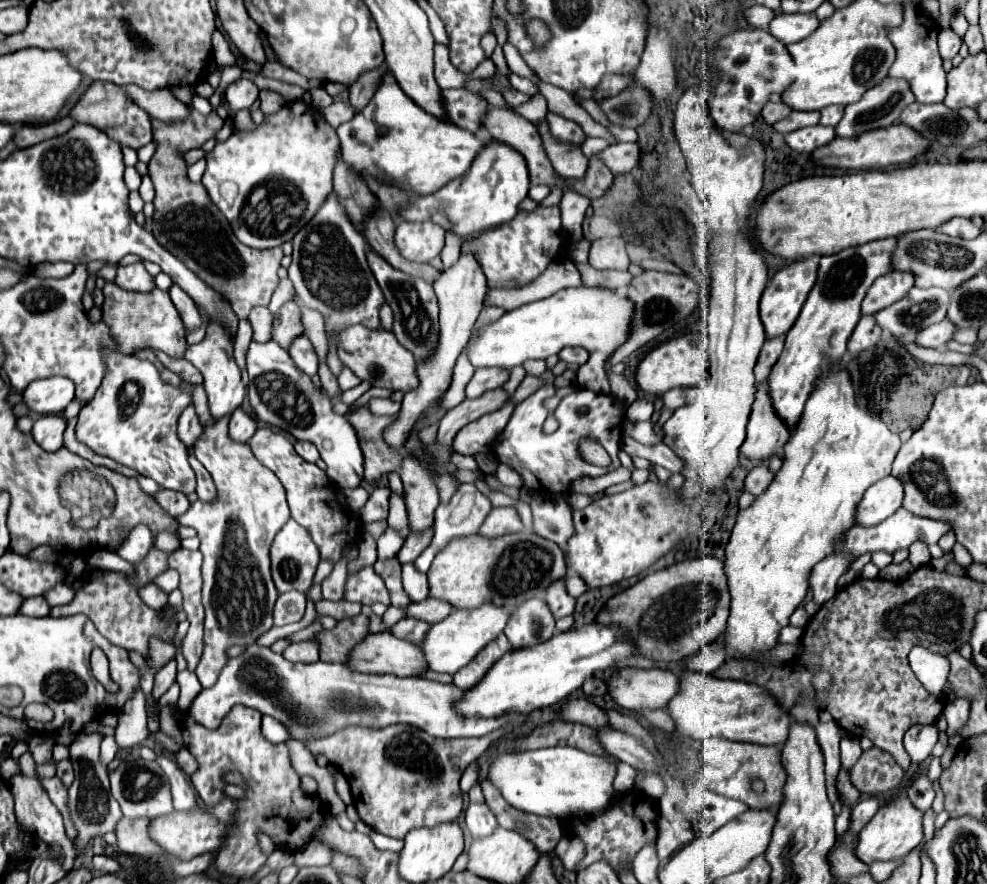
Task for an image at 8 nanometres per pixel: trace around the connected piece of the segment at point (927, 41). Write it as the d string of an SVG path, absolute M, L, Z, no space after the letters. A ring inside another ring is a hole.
M904 4L904 24L896 30L890 30L890 40L896 48L896 62L892 64L888 76L906 78L912 86L916 102L942 102L946 96L946 72L942 68L942 58L938 54L938 26L930 26L930 20L922 16L916 6ZM922 44L922 46L920 46Z

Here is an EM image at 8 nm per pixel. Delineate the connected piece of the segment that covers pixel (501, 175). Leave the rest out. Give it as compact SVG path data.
M490 140L476 154L466 174L450 180L434 194L414 200L408 208L400 212L400 216L412 222L432 220L444 230L454 230L462 238L474 238L484 230L510 222L518 212L518 204L528 196L528 186L530 180L524 158L520 158L520 154L508 144Z

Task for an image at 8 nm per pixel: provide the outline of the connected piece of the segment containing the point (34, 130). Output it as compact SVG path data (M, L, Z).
M66 116L66 118L58 118L54 122L48 122L48 124L40 124L40 126L18 126L16 128L16 134L14 134L14 144L18 148L28 148L28 146L34 146L42 140L48 140L48 138L54 138L54 136L60 136L64 134L66 130L72 128L72 120Z

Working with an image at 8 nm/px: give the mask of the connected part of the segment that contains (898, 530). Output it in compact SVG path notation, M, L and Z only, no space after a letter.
M900 508L894 516L890 516L888 520L884 520L884 522L880 522L876 526L854 526L852 530L848 530L846 542L836 546L836 552L850 552L854 556L862 556L866 552L884 550L884 552L894 554L900 548L908 548L916 540L922 540L926 544L936 544L940 540L940 536L946 534L948 530L952 530L952 528L948 524L944 524L944 522L934 522L930 518L918 518L918 516L910 514L908 510Z

